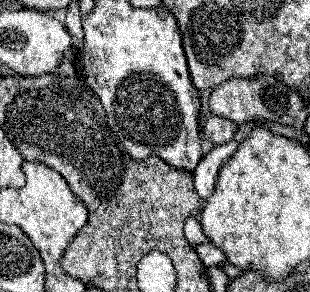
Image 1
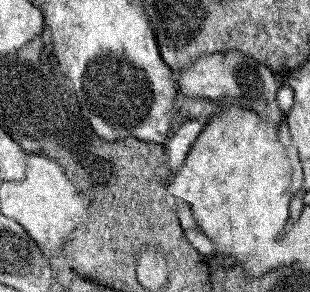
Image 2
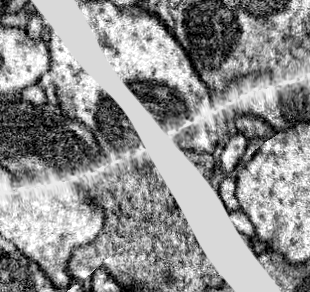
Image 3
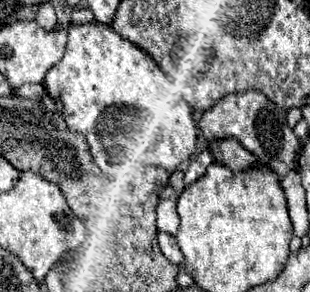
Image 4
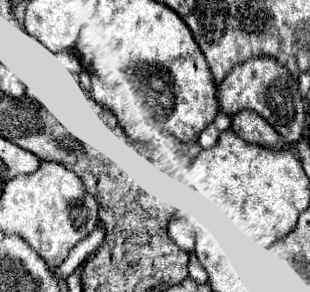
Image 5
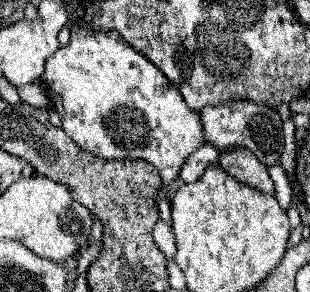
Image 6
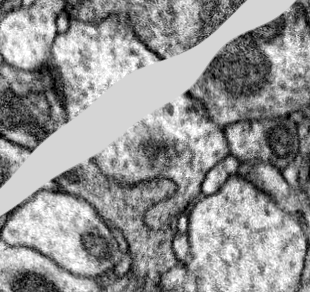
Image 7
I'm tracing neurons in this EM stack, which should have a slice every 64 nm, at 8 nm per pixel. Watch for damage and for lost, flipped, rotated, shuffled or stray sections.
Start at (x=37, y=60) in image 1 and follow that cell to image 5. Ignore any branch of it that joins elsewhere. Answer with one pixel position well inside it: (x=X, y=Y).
(x=54, y=18)

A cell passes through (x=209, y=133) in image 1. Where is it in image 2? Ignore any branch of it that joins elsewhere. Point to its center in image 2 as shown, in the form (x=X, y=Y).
(x=200, y=110)

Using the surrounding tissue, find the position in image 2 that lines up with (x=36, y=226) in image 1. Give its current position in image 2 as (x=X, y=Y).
(x=33, y=218)

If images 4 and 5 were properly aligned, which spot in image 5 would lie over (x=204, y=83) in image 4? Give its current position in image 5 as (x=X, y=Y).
(x=225, y=43)

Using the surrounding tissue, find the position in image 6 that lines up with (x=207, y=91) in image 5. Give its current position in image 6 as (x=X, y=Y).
(x=187, y=125)

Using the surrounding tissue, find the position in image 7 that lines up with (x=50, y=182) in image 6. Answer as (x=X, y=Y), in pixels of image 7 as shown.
(x=72, y=199)

